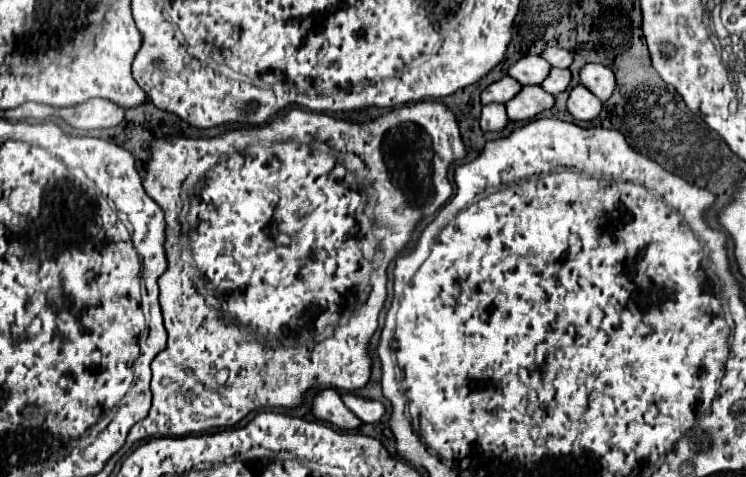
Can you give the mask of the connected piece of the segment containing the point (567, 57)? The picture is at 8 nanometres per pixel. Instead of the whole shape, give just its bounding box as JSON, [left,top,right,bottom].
[541,47,573,67]

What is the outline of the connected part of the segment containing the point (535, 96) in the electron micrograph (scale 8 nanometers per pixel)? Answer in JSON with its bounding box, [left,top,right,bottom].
[505,85,555,121]

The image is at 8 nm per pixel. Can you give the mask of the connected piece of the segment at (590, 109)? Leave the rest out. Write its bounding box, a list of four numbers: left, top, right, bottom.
[567,85,603,121]

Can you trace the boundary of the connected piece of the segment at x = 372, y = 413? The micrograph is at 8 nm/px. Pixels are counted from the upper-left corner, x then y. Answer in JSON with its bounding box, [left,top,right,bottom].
[341,393,385,423]

